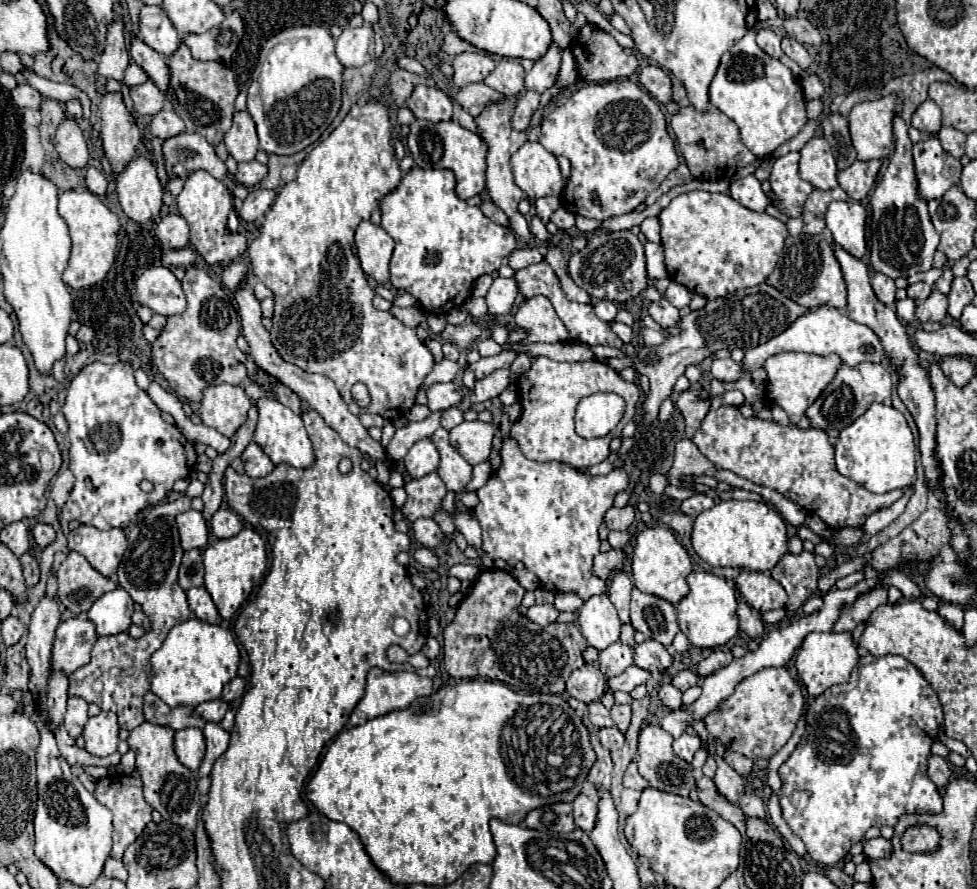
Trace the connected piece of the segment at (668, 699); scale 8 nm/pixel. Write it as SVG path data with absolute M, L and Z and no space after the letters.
M667 682L667 684L661 686L661 690L659 690L659 700L661 700L663 706L669 708L669 710L679 710L679 708L681 708L681 692L679 692L671 682Z

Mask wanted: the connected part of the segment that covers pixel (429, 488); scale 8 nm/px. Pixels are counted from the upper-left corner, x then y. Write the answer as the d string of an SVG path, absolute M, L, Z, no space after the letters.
M435 472L419 480L409 480L404 488L407 490L407 502L401 512L409 522L415 522L417 518L432 518L447 494L443 480Z

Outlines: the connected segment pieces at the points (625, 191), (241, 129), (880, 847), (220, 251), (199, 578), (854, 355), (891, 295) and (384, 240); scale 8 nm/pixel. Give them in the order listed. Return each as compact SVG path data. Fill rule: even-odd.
M611 80L605 84L585 84L581 86L565 104L549 112L541 122L541 136L539 142L553 154L567 156L571 162L571 176L563 188L561 194L561 206L569 210L575 216L605 220L609 216L619 216L633 212L651 190L655 190L679 164L673 138L667 134L667 122L657 106L657 102L651 98L649 92L639 88L637 84L625 80ZM593 192L599 196L601 206L597 206L591 196Z
M235 112L233 114L233 124L225 132L223 138L229 154L237 162L249 162L255 158L257 152L257 132L255 132L255 122L249 116L249 112Z
M871 838L871 840L863 840L863 854L869 858L869 860L875 860L875 858L885 858L891 854L891 842L885 840L885 838Z
M195 170L193 174L189 174L183 186L183 192L177 196L177 206L179 206L179 214L187 220L191 228L189 240L205 262L223 266L223 264L229 264L247 248L245 236L227 232L227 214L233 208L233 194L221 180L213 178L209 172Z
M193 548L193 550L187 550L183 554L183 562L181 562L181 568L179 568L179 584L183 590L189 590L193 586L203 586L203 556L201 556L201 550Z
M823 304L819 308L811 308L803 316L799 316L785 332L781 332L779 336L771 338L763 346L757 346L757 348L747 350L747 354L745 354L745 366L751 372L751 370L763 366L763 362L769 356L783 354L783 352L811 352L811 354L819 354L819 356L825 356L825 354L835 352L849 366L855 366L861 360L881 362L883 366L887 366L887 356L885 356L885 352L881 348L879 338L873 334L873 330L867 328L867 326L863 326L863 324L857 324L857 322L849 320L837 308L831 308L827 304Z
M873 274L871 276L871 286L875 290L875 296L885 304L885 306L891 306L895 304L895 282L889 278L889 276L883 276L883 274Z
M363 220L355 230L355 246L359 262L377 284L389 282L389 260L393 254L393 238L369 220Z

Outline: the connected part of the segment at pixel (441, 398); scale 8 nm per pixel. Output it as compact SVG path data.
M447 382L447 384L433 384L431 388L427 388L427 400L429 400L429 410L437 412L437 410L447 410L455 404L461 402L461 388L455 382Z

